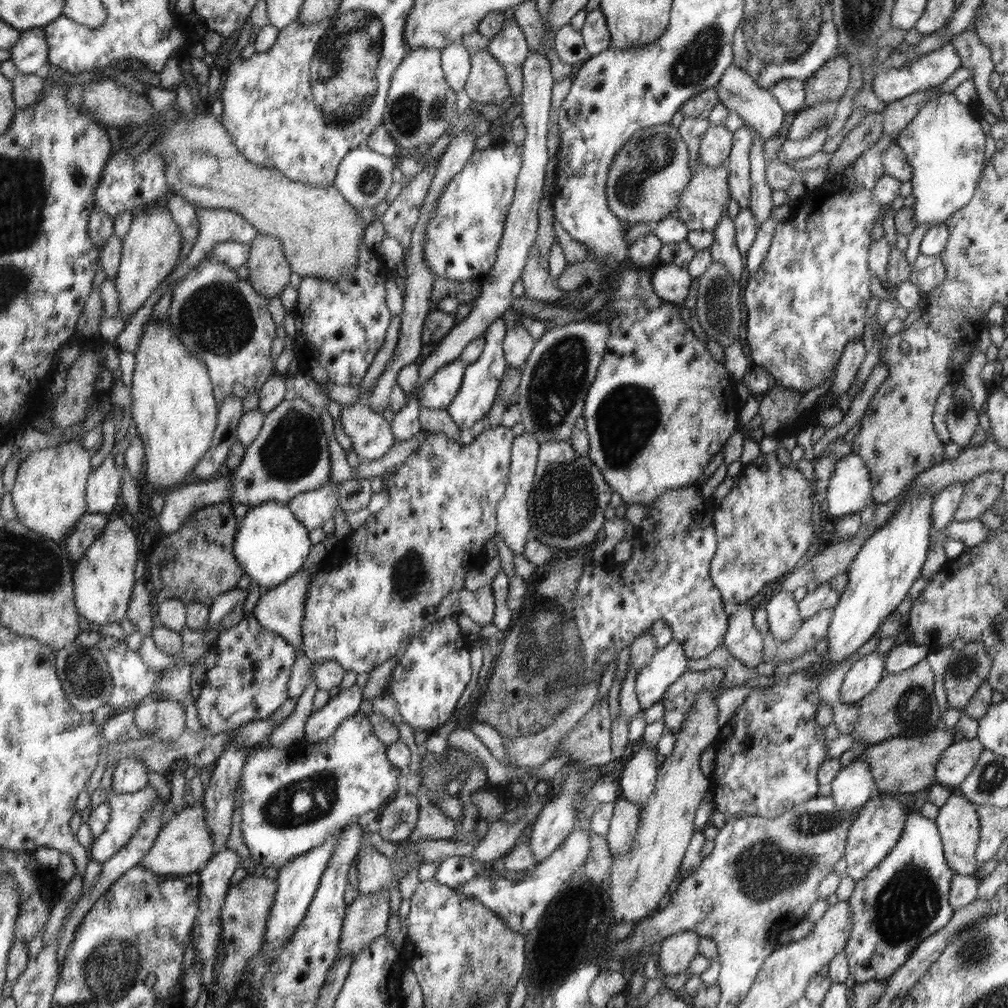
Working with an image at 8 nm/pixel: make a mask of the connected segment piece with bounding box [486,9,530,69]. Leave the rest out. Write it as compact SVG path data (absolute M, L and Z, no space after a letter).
M513 9L503 13L508 19L502 25L500 32L491 38L491 44L488 44L486 50L496 58L496 61L502 63L502 66L510 69L522 65L530 51L524 33L514 19Z

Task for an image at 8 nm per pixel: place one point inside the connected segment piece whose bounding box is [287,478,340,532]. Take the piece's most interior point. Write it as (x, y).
(313, 508)

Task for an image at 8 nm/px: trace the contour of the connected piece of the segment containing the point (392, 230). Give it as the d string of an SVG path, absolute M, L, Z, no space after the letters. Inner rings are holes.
M428 159L424 169L409 179L408 186L403 186L400 195L380 217L386 236L396 238L405 251L410 248L412 232L420 218L420 208L431 188L437 164L438 159Z

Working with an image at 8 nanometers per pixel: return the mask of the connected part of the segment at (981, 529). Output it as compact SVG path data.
M978 519L968 520L966 522L951 521L940 534L932 535L932 543L929 544L928 551L935 548L937 540L945 542L947 538L954 538L964 542L966 548L974 548L985 542L991 531Z

